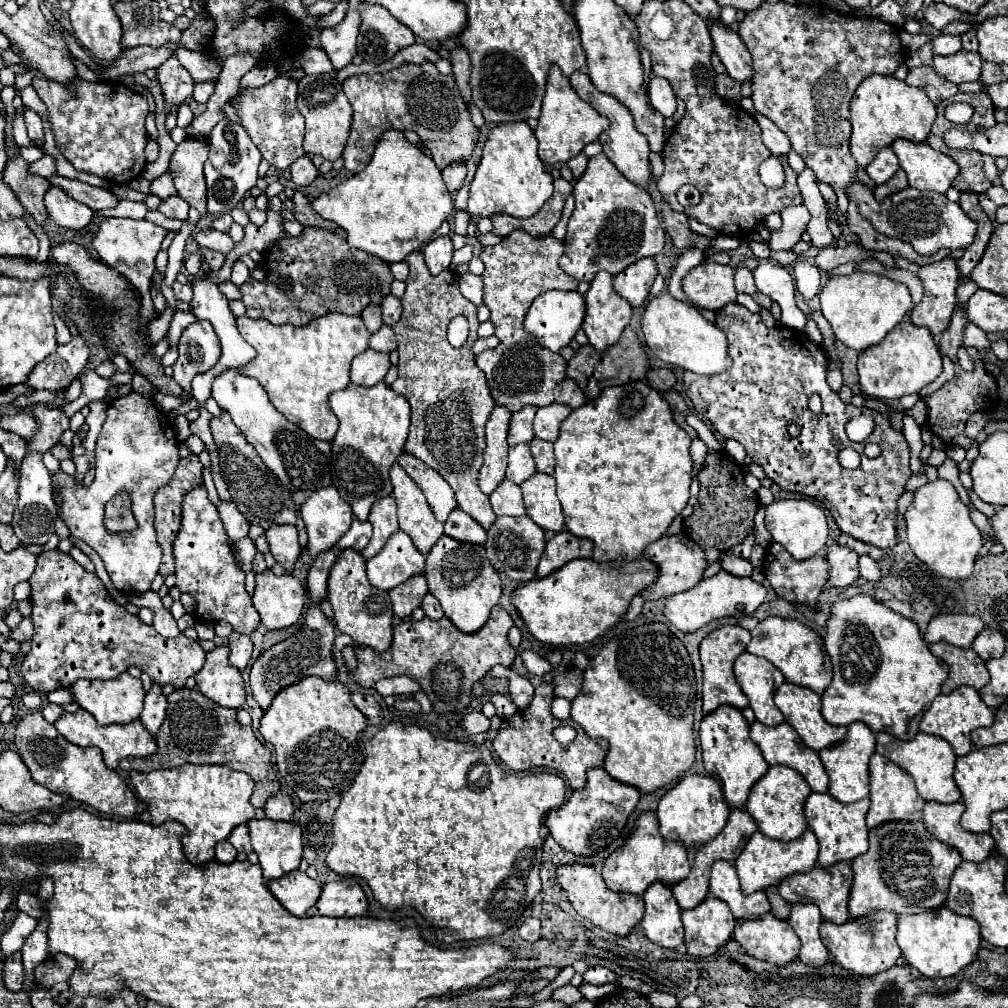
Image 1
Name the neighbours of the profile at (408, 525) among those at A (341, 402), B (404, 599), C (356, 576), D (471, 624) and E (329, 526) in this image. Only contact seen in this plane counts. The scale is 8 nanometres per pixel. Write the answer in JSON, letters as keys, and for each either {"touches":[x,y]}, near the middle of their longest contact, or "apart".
{"A":{"touches":[389,478]},"B":"apart","C":"apart","D":{"touches":[434,545]},"E":"apart"}

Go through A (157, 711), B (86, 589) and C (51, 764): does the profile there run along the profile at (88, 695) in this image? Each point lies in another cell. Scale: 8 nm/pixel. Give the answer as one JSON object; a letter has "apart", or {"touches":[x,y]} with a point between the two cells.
{"A":{"touches":[142,705]},"B":{"touches":[98,679]},"C":"apart"}

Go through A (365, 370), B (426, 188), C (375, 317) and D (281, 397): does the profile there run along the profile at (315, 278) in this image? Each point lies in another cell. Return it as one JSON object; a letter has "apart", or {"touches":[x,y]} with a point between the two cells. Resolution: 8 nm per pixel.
{"A":"apart","B":{"touches":[361,249]},"C":{"touches":[367,306]},"D":{"touches":[301,325]}}

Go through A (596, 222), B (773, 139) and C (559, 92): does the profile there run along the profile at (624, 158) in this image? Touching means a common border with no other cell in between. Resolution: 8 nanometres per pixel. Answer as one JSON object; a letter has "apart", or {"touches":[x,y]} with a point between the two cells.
{"A":{"touches":[622,173]},"B":"apart","C":{"touches":[592,106]}}

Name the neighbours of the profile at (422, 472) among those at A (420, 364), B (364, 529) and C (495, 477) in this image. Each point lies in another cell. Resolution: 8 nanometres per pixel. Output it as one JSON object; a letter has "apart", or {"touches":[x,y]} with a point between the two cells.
{"A":{"touches":[435,471]},"B":"apart","C":"apart"}

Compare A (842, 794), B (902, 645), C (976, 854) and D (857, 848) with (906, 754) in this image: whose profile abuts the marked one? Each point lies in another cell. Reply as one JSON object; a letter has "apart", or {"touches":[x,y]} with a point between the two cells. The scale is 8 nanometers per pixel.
{"A":{"touches":[875,742]},"B":{"touches":[896,737]},"C":{"touches":[942,802]},"D":"apart"}

